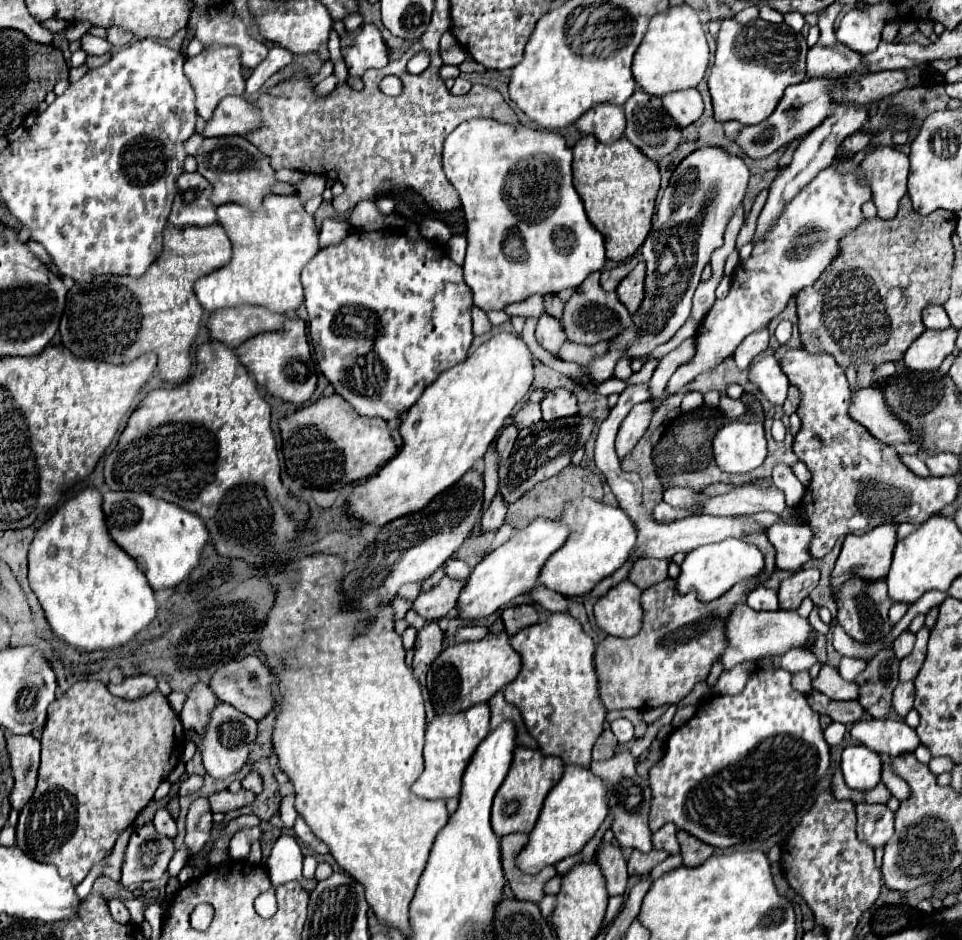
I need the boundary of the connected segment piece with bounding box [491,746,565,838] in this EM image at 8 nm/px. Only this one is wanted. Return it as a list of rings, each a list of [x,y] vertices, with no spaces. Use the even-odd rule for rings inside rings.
[[[517,746],[513,752],[513,764],[509,768],[509,774],[505,782],[501,784],[501,788],[497,790],[495,800],[493,800],[491,824],[493,824],[495,834],[501,838],[513,832],[525,832],[525,834],[531,832],[539,818],[545,796],[561,780],[563,770],[565,770],[565,764],[561,758],[545,756],[539,750]]]

